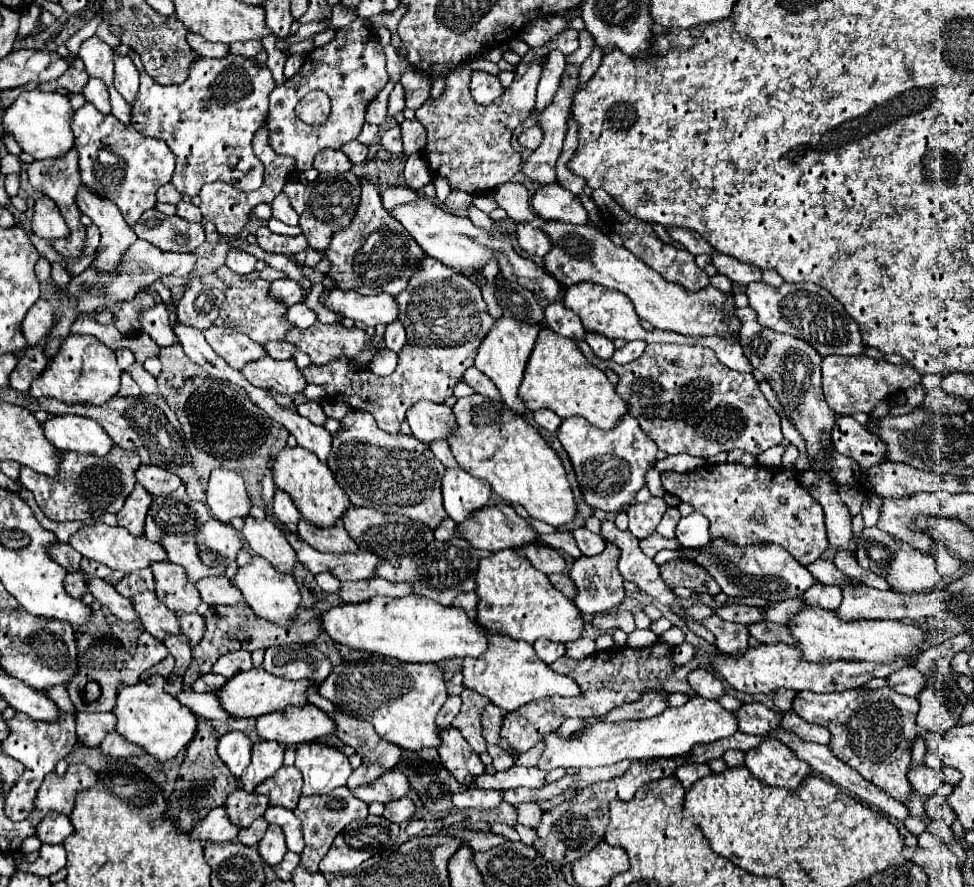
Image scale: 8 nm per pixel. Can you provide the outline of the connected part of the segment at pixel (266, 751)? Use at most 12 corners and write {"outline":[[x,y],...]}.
{"outline":[[252,746],[252,762],[240,776],[242,790],[252,794],[284,764],[284,746]]}

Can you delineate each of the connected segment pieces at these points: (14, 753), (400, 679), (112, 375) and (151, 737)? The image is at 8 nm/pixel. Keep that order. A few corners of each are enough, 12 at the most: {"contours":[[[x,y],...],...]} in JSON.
{"contours":[[[74,718],[8,722],[4,754],[26,768],[6,796],[6,814],[24,820],[38,786],[76,742]],[[372,654],[318,692],[418,752],[442,744],[436,664]],[[64,338],[32,398],[102,406],[120,390],[114,352]],[[152,674],[118,692],[118,734],[160,764],[196,734],[196,716]]]}

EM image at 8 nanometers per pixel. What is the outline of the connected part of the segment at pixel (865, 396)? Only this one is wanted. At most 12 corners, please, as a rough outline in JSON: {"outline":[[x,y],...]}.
{"outline":[[826,356],[822,388],[836,414],[870,414],[918,386],[906,364]]}

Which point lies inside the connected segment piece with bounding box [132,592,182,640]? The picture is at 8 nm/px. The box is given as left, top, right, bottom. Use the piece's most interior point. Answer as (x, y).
(155, 617)

